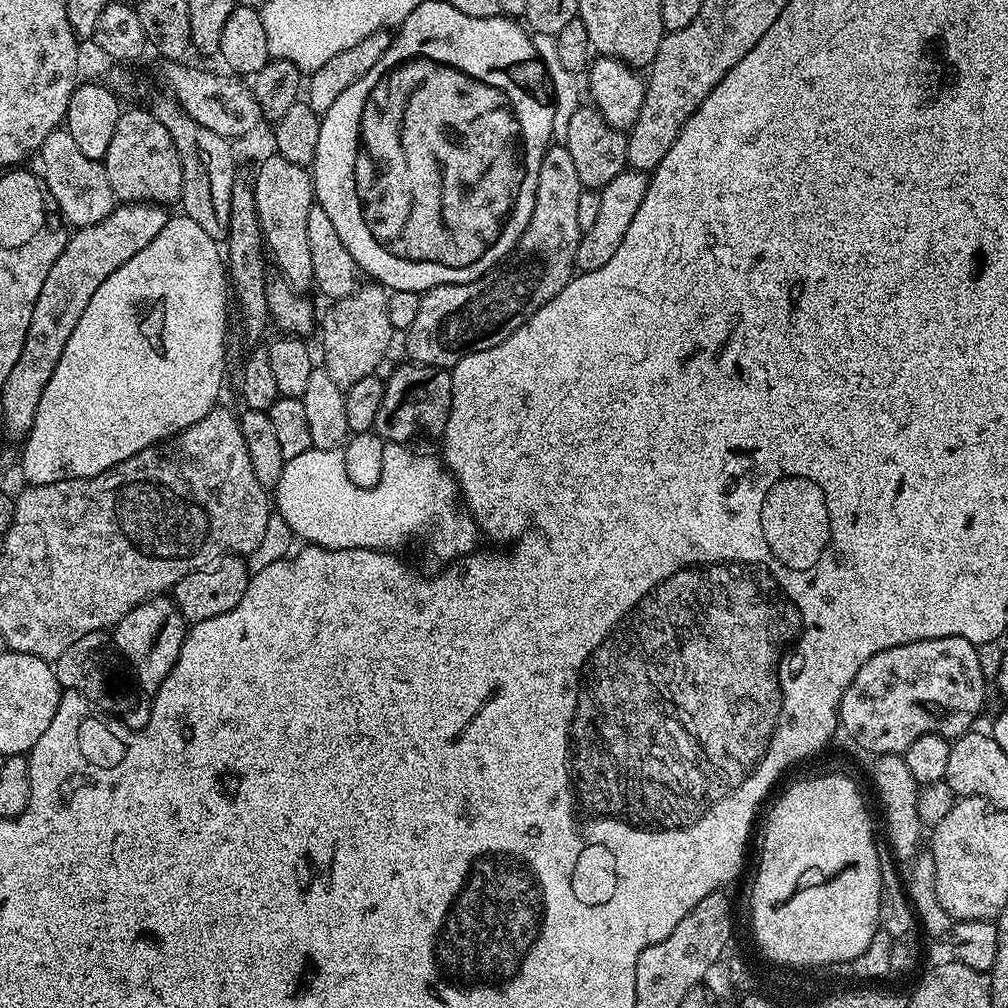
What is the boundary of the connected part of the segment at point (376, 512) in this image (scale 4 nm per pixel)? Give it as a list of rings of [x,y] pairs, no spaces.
[[[385,443],[380,480],[373,488],[358,486],[352,481],[350,474],[346,474],[346,462],[340,448],[312,447],[306,450],[306,454],[298,454],[298,458],[285,460],[282,478],[278,478],[274,489],[274,508],[278,514],[273,514],[270,522],[266,522],[266,534],[263,535],[258,550],[246,557],[249,573],[266,570],[266,566],[285,559],[293,551],[292,532],[317,548],[381,550],[400,550],[396,548],[420,535],[424,536],[425,542],[428,543],[433,558],[444,560],[440,562],[452,562],[477,551],[476,522],[471,512],[465,510],[458,499],[456,481],[445,471],[437,457],[436,461],[432,456],[419,456],[410,449],[408,444]]]

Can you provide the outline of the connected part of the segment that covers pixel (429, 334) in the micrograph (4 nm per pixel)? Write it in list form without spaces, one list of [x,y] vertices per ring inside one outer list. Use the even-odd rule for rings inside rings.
[[[553,143],[544,151],[540,163],[530,222],[514,249],[515,259],[520,261],[510,265],[505,272],[496,270],[487,276],[479,276],[474,282],[443,284],[423,293],[414,326],[410,326],[406,333],[407,359],[417,364],[451,370],[459,360],[466,358],[466,354],[490,350],[506,342],[506,338],[510,338],[510,334],[514,334],[518,326],[526,323],[539,308],[546,306],[546,302],[550,302],[560,293],[572,279],[576,268],[576,251],[582,235],[582,229],[578,226],[578,198],[581,191],[578,169],[574,167],[574,158],[570,158],[570,150],[563,143]]]

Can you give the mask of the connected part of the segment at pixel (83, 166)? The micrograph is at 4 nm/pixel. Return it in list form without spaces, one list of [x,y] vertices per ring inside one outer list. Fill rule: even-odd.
[[[67,127],[55,128],[46,137],[40,147],[38,159],[41,168],[39,171],[42,173],[45,186],[50,190],[60,215],[73,229],[94,226],[94,222],[102,222],[106,214],[118,207],[103,163],[94,158],[86,158],[86,154],[82,154],[81,148],[74,143],[74,138],[70,138]]]

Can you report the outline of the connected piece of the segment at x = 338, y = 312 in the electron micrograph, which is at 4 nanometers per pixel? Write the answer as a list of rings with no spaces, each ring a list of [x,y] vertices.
[[[368,282],[368,285],[357,287],[355,292],[351,292],[346,298],[335,301],[331,305],[332,309],[328,313],[323,313],[322,328],[324,324],[324,360],[323,368],[328,371],[330,378],[338,382],[338,386],[347,390],[354,386],[354,382],[359,382],[362,378],[373,375],[378,366],[389,355],[388,347],[392,344],[394,333],[390,326],[390,310],[386,310],[386,298],[388,292],[381,285],[375,282]]]

